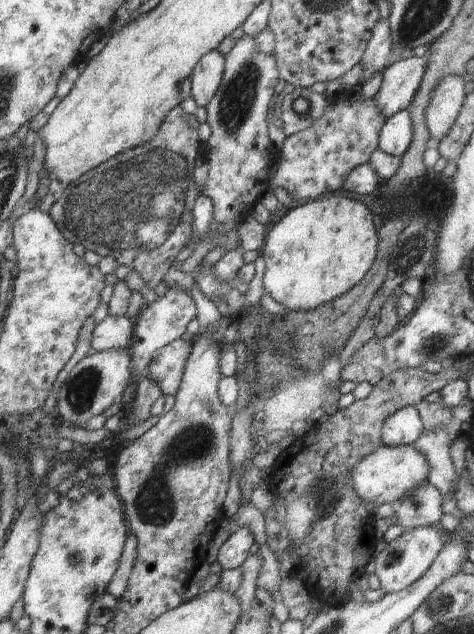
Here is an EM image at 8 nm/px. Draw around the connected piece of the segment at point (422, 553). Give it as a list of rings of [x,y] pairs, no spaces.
[[[431,526],[409,527],[401,536],[386,543],[385,548],[374,557],[376,562],[375,574],[380,580],[380,591],[383,595],[397,593],[408,588],[424,576],[445,545],[441,537],[442,534],[439,532],[440,529],[442,529],[440,526],[438,529]]]

